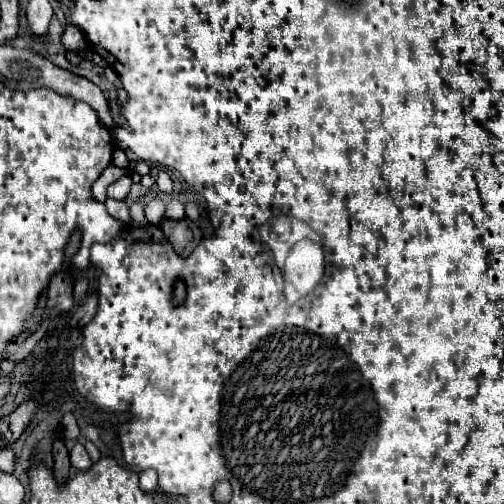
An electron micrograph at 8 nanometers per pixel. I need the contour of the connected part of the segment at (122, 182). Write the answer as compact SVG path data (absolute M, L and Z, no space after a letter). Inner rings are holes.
M123 175L123 177L121 177L121 179L117 179L113 185L109 185L107 195L109 195L109 197L115 197L115 199L119 199L119 201L125 201L125 199L127 199L127 195L129 195L131 185L133 185L131 177Z

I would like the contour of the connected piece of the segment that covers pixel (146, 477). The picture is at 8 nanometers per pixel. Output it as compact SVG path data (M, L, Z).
M145 469L139 473L139 479L141 479L141 489L145 493L151 493L155 487L157 487L157 473L153 469Z

